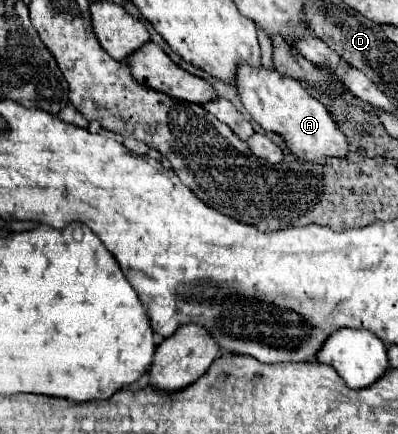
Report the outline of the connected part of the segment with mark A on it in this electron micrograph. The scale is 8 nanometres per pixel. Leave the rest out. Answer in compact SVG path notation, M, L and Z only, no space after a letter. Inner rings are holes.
M239 65L237 71L237 91L249 115L271 133L283 137L287 149L301 161L323 163L331 157L345 159L349 153L349 141L333 121L331 113L319 103L315 97L309 95L303 85L291 77L283 77L279 71L269 69L253 69L249 65Z

